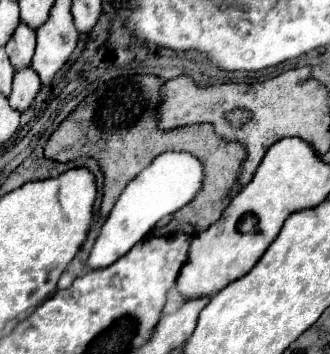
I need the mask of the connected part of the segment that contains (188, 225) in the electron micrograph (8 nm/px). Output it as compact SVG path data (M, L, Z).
M154 74L128 76L100 84L96 92L84 98L84 102L78 104L78 108L50 136L44 154L58 162L70 162L78 156L94 156L100 162L104 170L104 198L100 206L102 218L108 216L108 208L114 206L126 184L136 178L150 164L152 158L168 150L186 150L194 154L196 158L200 158L206 170L202 192L196 196L194 202L156 224L156 234L150 236L170 236L178 232L178 226L180 232L196 236L198 232L210 228L230 204L230 192L238 182L242 162L246 160L246 148L240 142L228 142L218 136L212 124L180 126L174 130L158 128L162 84L164 80Z

